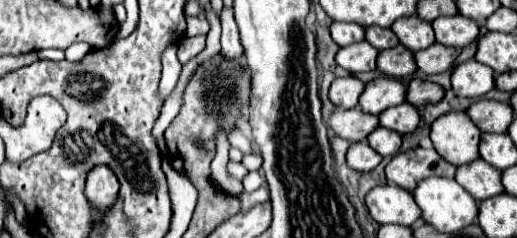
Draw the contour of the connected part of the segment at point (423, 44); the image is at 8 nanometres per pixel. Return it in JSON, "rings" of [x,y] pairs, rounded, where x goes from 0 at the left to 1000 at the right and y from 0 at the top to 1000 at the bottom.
{"rings":[[[795,67],[795,76],[772,76],[760,92],[756,126],[768,143],[772,176],[791,202],[795,218],[830,202],[841,176],[838,151],[838,118],[830,92],[814,84],[810,67]]]}

